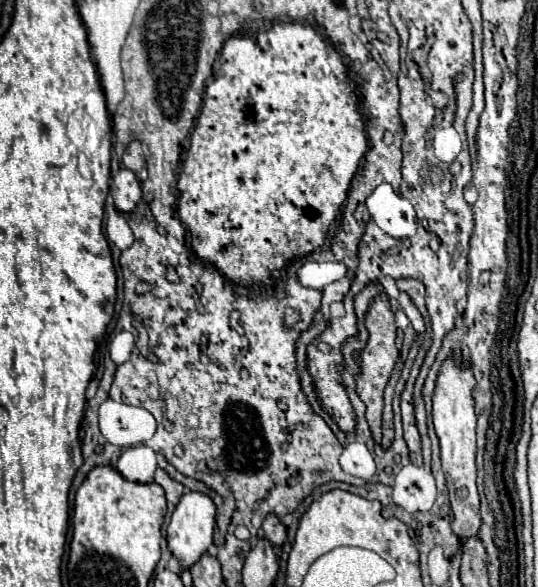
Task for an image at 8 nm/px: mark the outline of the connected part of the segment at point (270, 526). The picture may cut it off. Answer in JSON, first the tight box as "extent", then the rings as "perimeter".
{"extent":[262,513,286,545],"perimeter":[[[270,513],[270,515],[264,519],[262,531],[264,531],[264,537],[266,537],[272,545],[282,545],[284,539],[286,539],[286,527],[282,525],[282,521],[278,519],[276,513]]]}

